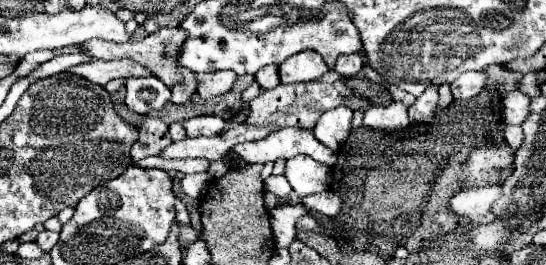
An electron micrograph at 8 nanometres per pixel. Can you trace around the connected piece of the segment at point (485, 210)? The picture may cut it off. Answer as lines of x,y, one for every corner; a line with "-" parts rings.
500,185
472,187
468,191
456,193
450,199
450,211
458,217
472,219
472,223
490,223
490,221
494,221
490,207
500,197
500,193
502,193

